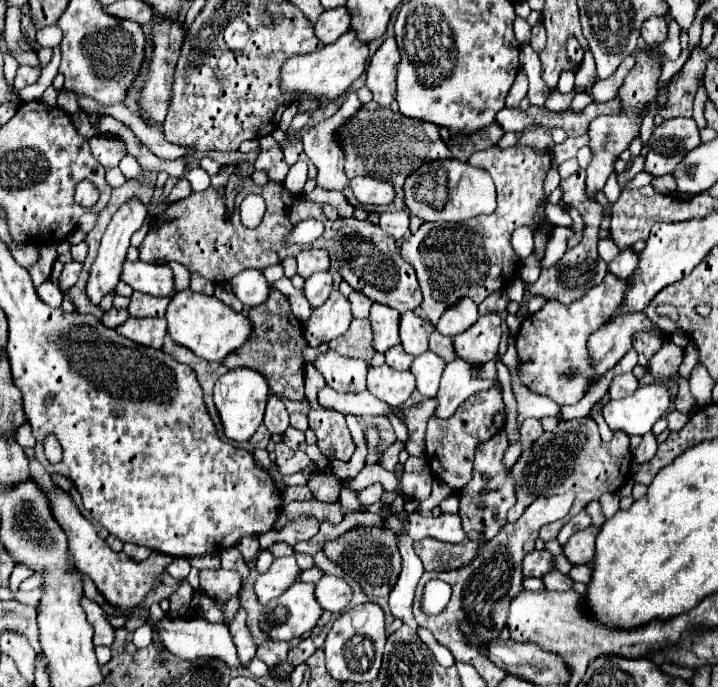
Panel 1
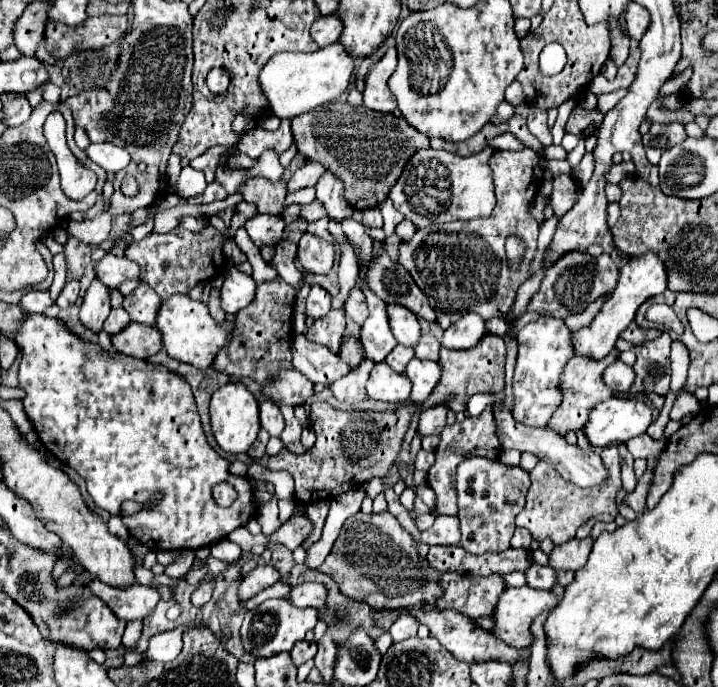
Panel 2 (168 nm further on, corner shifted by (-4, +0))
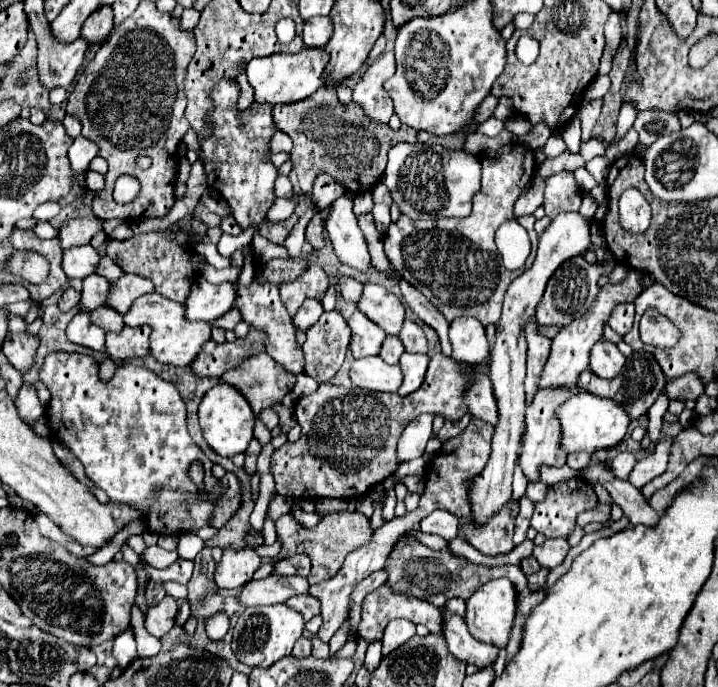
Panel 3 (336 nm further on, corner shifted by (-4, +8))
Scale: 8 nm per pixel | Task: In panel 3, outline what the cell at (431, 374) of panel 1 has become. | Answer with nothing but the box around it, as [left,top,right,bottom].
[398,352,430,396]

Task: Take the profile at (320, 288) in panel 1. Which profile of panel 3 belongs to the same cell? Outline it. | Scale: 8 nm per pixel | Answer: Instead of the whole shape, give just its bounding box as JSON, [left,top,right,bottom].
[292,298,324,330]

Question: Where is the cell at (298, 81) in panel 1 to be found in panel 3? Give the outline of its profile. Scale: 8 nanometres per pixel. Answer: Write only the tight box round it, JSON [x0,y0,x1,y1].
[246,48,328,104]

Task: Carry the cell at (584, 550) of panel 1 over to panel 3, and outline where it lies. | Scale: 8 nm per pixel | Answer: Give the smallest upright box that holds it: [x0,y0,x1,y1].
[532,538,570,568]

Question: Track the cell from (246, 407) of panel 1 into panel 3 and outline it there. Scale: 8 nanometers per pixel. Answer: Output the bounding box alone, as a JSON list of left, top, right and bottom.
[198,382,256,456]

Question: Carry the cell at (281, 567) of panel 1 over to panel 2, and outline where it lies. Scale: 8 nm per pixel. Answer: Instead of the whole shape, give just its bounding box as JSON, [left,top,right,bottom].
[238,564,280,600]

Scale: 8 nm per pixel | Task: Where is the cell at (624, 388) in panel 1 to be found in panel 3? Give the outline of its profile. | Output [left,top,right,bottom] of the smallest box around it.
[590,340,626,378]

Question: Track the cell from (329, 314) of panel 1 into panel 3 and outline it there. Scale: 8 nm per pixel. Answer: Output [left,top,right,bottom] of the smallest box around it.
[302,310,350,382]

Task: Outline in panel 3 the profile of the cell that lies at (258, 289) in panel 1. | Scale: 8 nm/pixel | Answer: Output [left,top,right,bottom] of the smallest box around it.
[186,278,236,322]

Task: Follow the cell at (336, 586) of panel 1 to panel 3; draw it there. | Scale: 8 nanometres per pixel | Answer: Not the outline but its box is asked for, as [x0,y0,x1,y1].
[240,576,308,606]

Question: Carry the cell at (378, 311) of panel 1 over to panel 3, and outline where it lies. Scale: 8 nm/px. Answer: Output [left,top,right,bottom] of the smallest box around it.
[348,310,386,358]

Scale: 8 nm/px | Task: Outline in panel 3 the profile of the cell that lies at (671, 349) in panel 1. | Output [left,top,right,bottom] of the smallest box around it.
[578,352,666,420]

